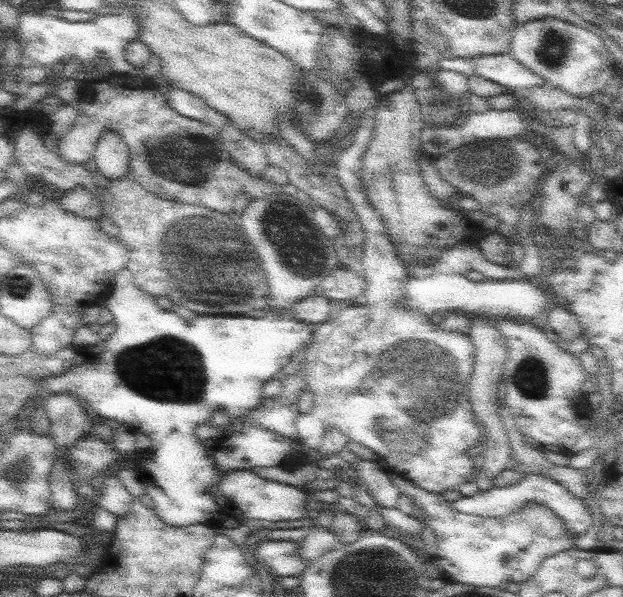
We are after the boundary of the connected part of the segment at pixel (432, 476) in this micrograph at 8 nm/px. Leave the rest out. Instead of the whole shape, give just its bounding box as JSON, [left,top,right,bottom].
[297,77,486,494]

